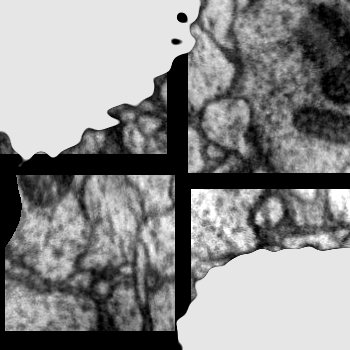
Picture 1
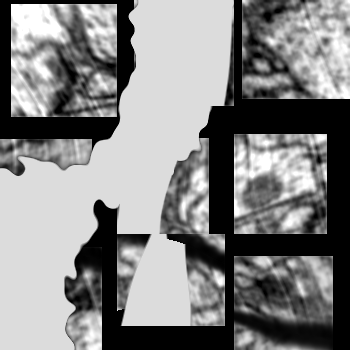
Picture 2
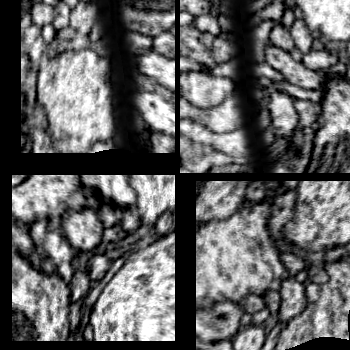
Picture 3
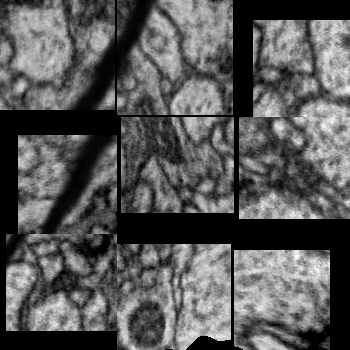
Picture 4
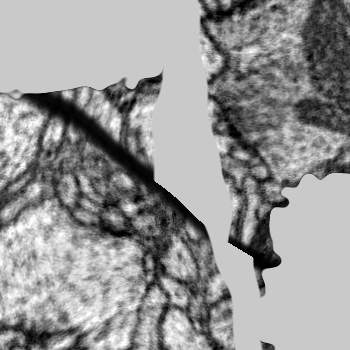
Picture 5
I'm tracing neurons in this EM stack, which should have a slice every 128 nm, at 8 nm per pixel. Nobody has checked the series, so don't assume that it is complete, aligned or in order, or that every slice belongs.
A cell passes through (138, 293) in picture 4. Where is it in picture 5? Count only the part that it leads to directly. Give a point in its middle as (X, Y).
(183, 345)

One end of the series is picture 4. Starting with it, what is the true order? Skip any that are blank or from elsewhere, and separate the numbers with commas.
4, 1, 5, 2, 3

